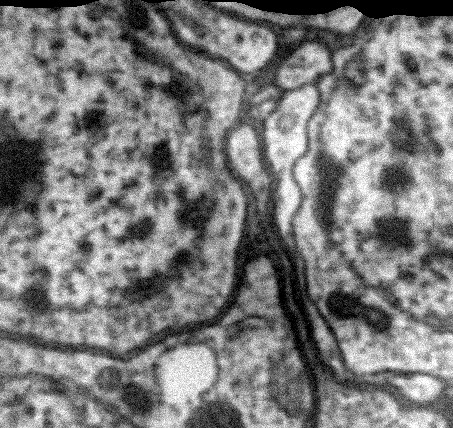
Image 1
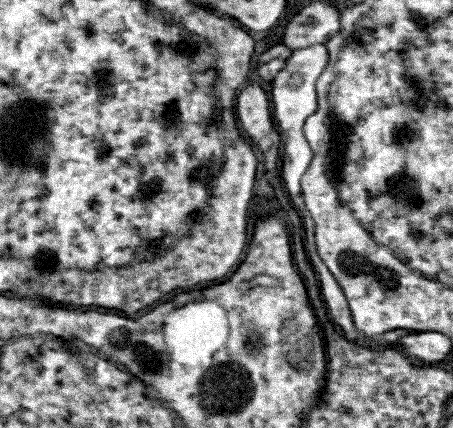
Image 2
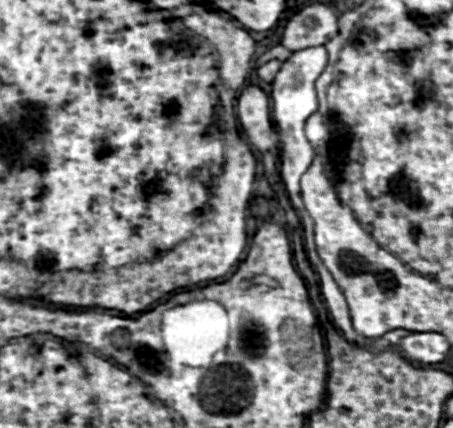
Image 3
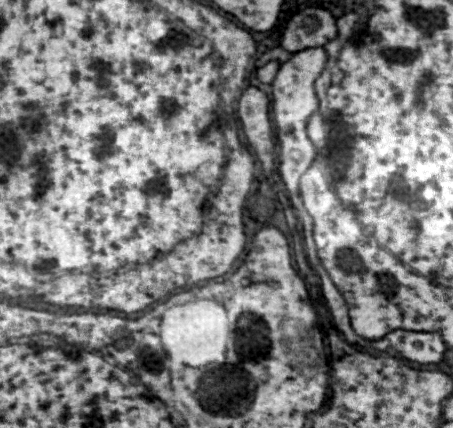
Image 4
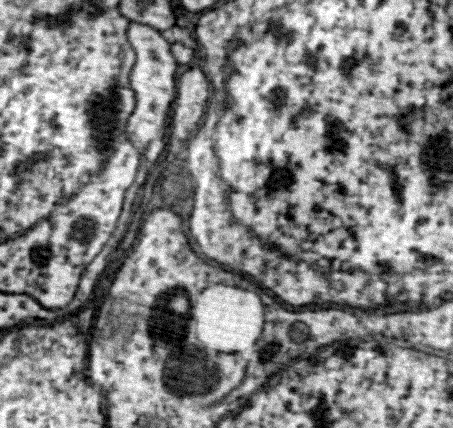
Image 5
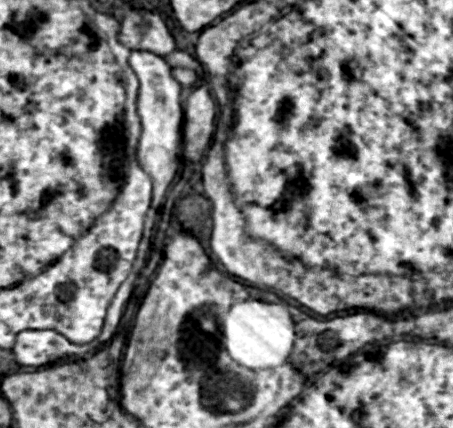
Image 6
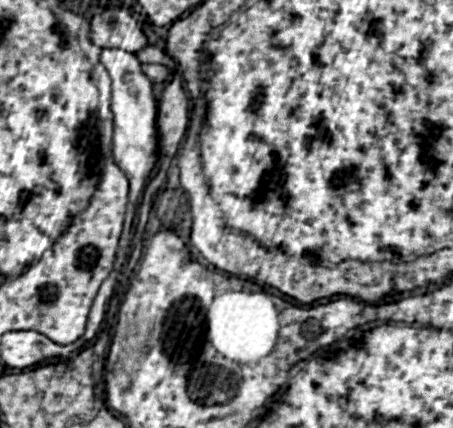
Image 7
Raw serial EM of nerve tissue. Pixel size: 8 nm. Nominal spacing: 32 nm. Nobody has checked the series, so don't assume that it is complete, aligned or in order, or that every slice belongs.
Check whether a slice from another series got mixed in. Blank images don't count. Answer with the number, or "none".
none

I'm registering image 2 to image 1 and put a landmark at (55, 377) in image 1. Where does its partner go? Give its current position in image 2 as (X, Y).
(65, 336)

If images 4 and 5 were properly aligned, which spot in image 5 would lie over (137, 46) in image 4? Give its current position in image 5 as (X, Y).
(315, 39)

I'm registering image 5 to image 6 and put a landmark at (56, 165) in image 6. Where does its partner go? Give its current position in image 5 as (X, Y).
(45, 130)

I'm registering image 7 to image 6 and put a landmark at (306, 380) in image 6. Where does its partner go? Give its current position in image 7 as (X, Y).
(292, 369)

